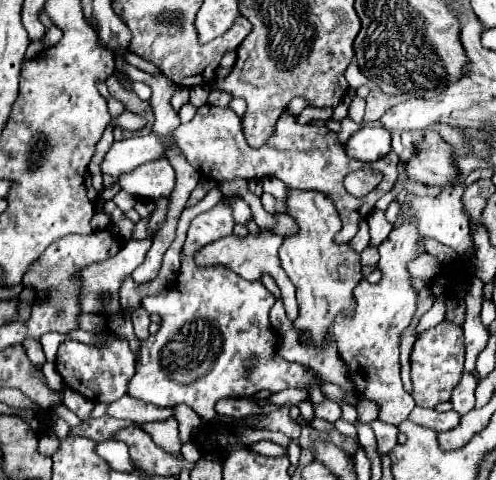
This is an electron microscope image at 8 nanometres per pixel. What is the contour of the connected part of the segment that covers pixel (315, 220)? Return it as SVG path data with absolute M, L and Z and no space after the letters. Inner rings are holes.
M288 188L288 198L284 204L286 212L298 224L298 232L284 238L280 248L280 262L288 278L296 286L296 300L300 306L300 316L294 328L300 328L314 344L322 344L324 334L330 330L336 314L354 308L352 290L362 280L360 276L360 254L348 244L334 244L334 236L340 230L340 218L332 200L318 190L292 190Z

